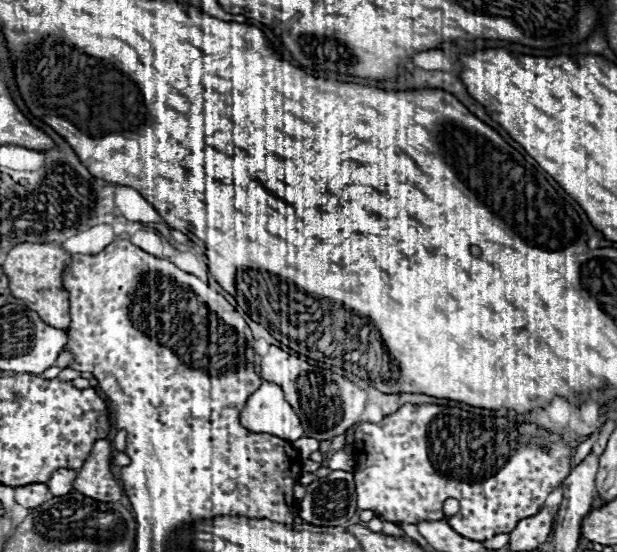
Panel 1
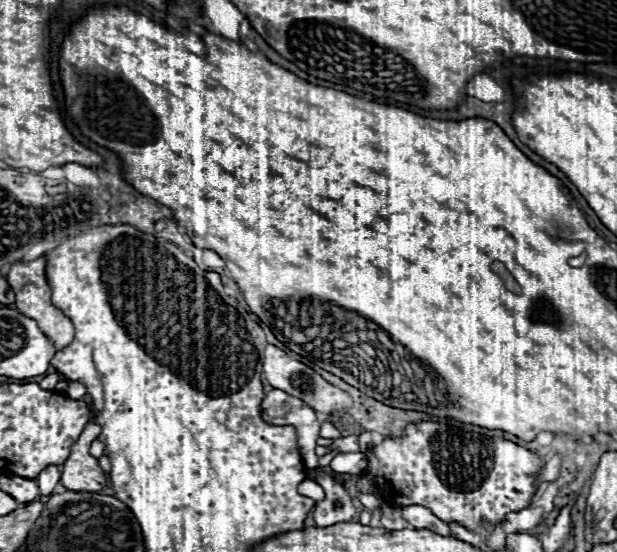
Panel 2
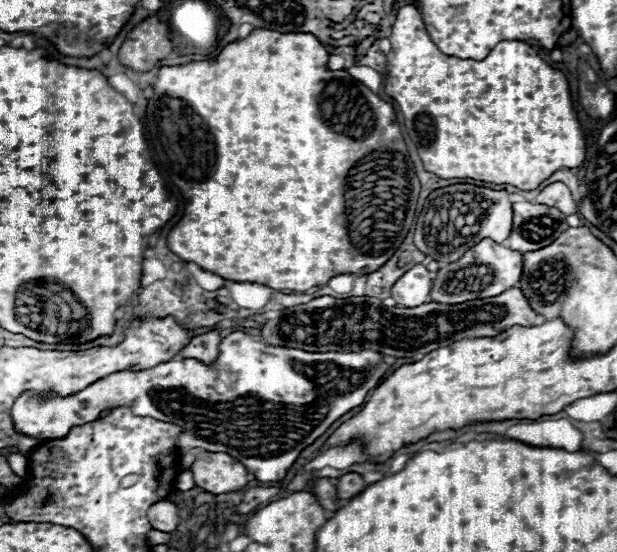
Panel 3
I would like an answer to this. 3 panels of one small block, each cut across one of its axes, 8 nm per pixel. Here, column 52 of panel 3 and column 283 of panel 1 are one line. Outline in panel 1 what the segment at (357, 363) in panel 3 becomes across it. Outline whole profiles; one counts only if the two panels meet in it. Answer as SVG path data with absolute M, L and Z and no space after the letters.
M262 382L262 386L248 398L240 412L240 422L250 432L272 434L288 442L296 442L304 436L294 408L284 400L282 390L268 382Z

